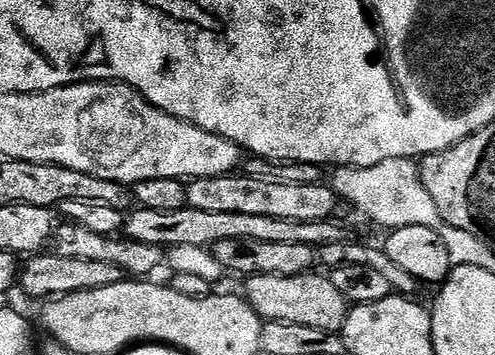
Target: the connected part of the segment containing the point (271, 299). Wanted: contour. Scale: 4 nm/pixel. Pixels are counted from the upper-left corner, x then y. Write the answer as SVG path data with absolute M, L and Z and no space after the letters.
M310 271L300 276L257 274L246 277L245 299L264 322L291 322L293 326L313 326L313 330L342 333L349 302L341 294L341 290L333 286L330 275L315 275L314 271Z

